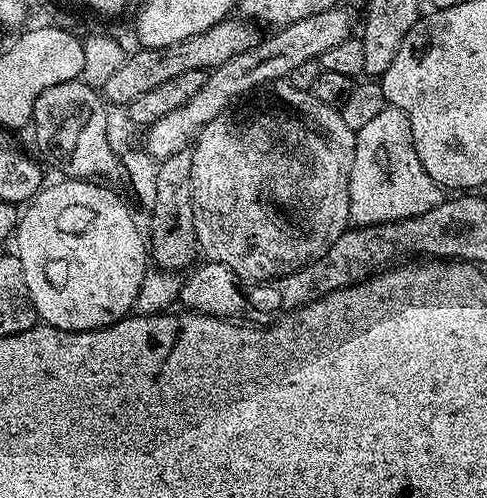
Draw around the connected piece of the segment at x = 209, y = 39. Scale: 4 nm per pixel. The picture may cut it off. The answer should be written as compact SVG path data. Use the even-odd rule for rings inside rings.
M229 18L210 26L210 30L202 30L202 34L194 34L194 38L182 38L182 42L174 42L174 46L140 48L133 56L125 55L121 59L118 70L114 70L110 78L106 78L102 86L102 95L109 105L126 106L134 102L138 94L146 94L146 90L162 86L162 82L174 78L174 74L182 74L186 70L211 70L222 66L222 62L230 62L230 58L260 43L262 36L256 31L258 28L255 23L243 18Z

